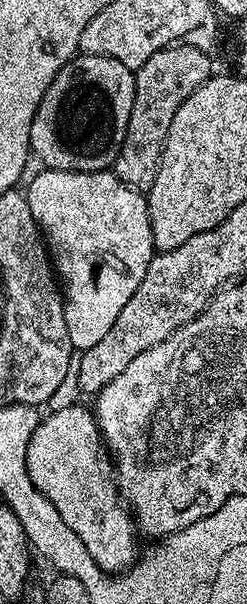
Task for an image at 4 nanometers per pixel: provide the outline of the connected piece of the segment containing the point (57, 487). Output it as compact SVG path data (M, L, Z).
M59 407L52 415L44 414L29 441L27 468L33 485L37 485L37 489L41 489L45 497L49 497L49 501L53 501L53 509L57 509L65 525L69 525L69 529L73 529L73 533L81 537L81 541L90 551L92 562L102 571L108 573L126 571L135 562L137 558L135 520L130 514L125 513L125 504L119 498L110 454L105 450L103 435L99 432L99 426L95 424L94 414L88 408L86 411L83 407Z

